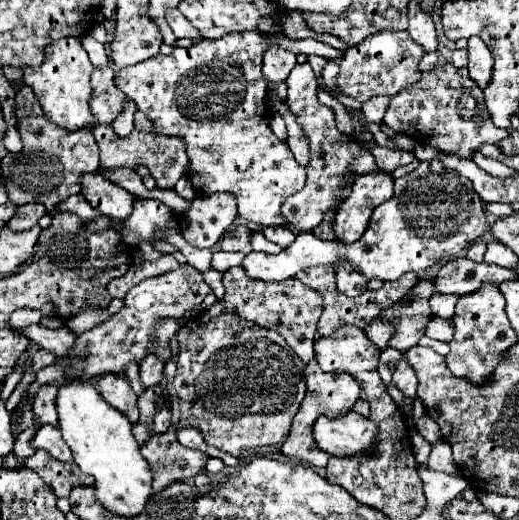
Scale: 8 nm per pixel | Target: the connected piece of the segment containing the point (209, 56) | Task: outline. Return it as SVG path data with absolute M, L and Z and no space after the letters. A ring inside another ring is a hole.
M259 30L243 34L225 34L215 42L201 40L191 48L173 48L171 54L157 54L147 62L127 66L115 76L115 86L135 100L137 108L147 114L157 128L157 134L175 136L185 142L189 156L189 180L193 188L201 194L213 192L231 192L237 196L239 216L263 226L287 224L281 214L281 202L285 196L295 194L305 184L305 168L299 166L285 142L281 142L269 128L269 116L265 108L267 82L261 76L261 58L269 46L279 46L293 54L319 54L323 58L339 58L343 52L321 44L313 38L295 40L285 32L263 34Z

